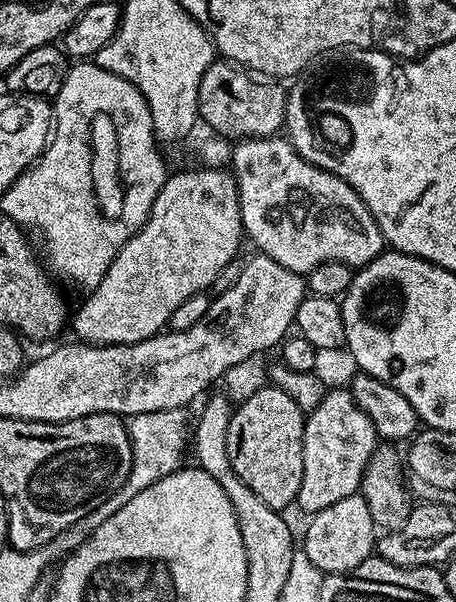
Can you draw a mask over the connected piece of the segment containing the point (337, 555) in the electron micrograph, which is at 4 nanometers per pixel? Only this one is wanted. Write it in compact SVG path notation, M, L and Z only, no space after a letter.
M360 492L347 495L347 499L339 499L339 503L331 503L331 507L323 507L323 511L312 514L308 521L303 551L323 575L346 573L374 556L379 530L373 524Z

